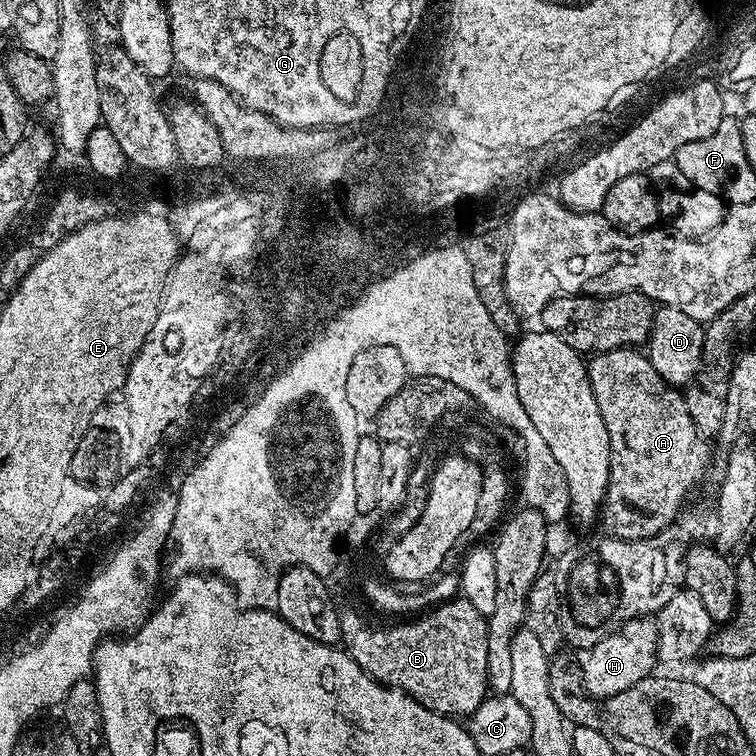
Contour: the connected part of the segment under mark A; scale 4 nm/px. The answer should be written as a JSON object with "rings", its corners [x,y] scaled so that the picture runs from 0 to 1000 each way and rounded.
{"rings":[[[819,460],[790,466],[776,478],[776,483],[778,504],[786,516],[791,542],[796,542],[802,574],[807,574],[807,632],[799,655],[796,689],[813,713],[853,714],[874,704],[899,681],[910,649],[926,634],[933,634],[939,618],[938,583],[918,563],[903,522],[873,499],[851,464]]]}

